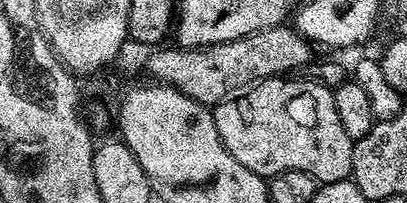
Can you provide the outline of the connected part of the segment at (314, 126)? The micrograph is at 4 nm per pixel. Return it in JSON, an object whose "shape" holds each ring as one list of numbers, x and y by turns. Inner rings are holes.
{"shape":[[285,75,258,80,248,90,250,93,246,97,234,96,212,106,215,127,223,147,227,147,227,151,231,151,231,155,235,155,235,159,247,167,247,171,255,171,266,179,274,177,279,171,307,171,307,175,319,183,346,180,353,171,354,142,347,131,343,131,343,123,339,123,333,90,314,81,289,80,293,79]]}

